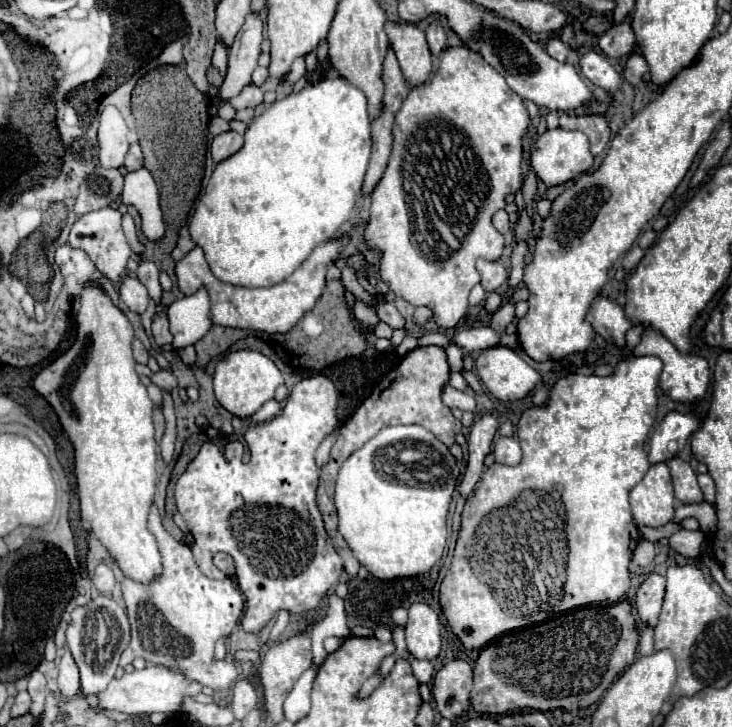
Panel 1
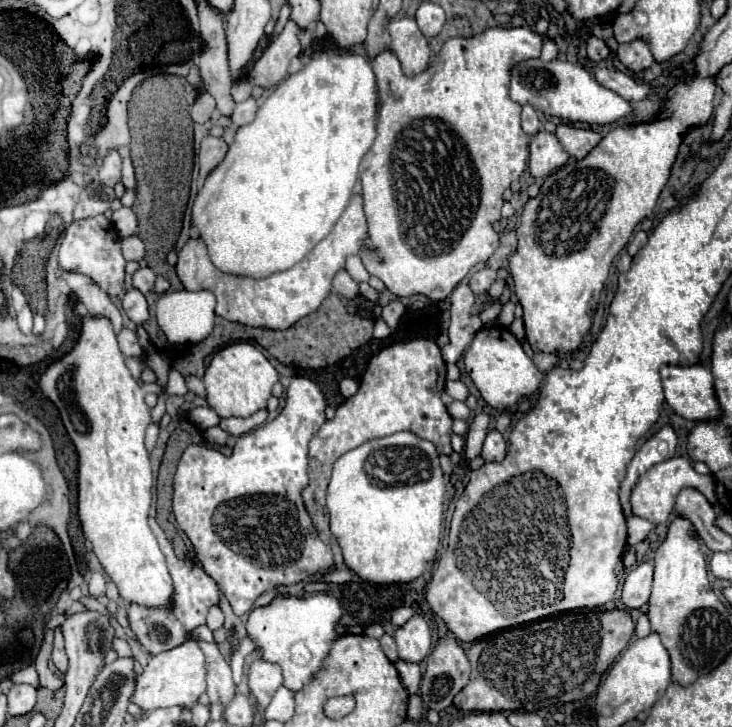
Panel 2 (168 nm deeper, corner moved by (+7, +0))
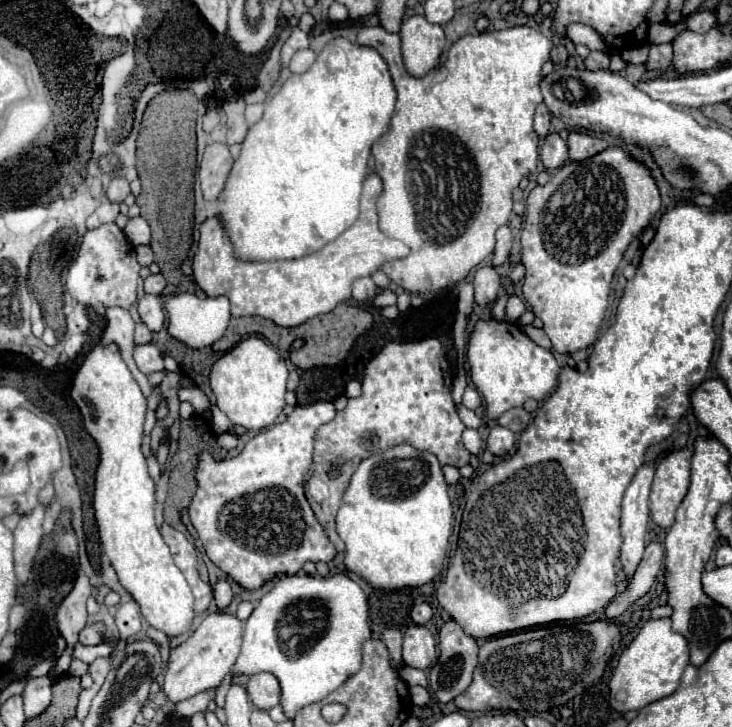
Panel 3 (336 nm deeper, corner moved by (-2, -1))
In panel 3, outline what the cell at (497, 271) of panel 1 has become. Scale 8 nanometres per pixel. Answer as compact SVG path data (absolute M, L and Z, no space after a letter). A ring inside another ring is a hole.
M481 267L481 269L477 269L473 285L475 285L475 303L479 307L491 305L497 299L497 291L501 287L499 275L495 273L493 267Z

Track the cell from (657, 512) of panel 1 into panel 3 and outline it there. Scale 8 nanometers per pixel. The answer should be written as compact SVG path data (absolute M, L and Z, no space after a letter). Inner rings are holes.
M677 449L669 453L655 471L649 511L653 523L659 527L671 527L675 521L675 509L683 501L689 487L691 473L691 451Z

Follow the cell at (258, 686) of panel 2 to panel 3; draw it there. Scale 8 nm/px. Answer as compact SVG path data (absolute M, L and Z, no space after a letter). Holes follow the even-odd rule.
M271 673L251 675L251 679L247 683L247 693L249 693L251 703L263 711L269 711L271 707L279 705L279 701L281 701L279 683Z

